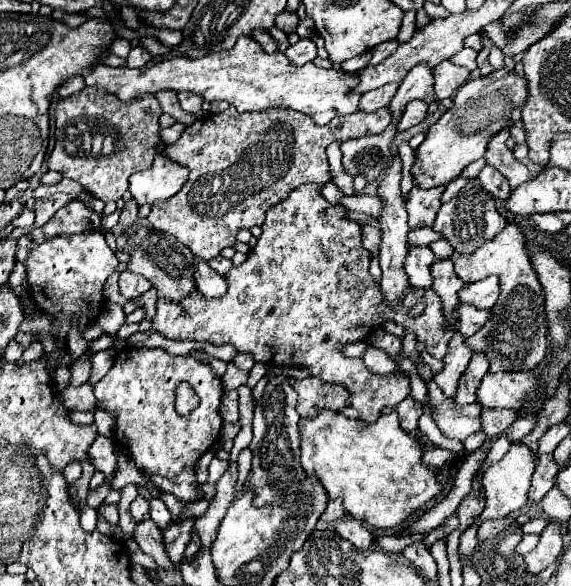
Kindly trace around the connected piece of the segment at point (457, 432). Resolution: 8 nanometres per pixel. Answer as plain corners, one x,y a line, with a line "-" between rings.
433,381
427,383
427,395
431,417
445,437
465,441
469,435
481,431
481,403
457,405
455,399
445,397

